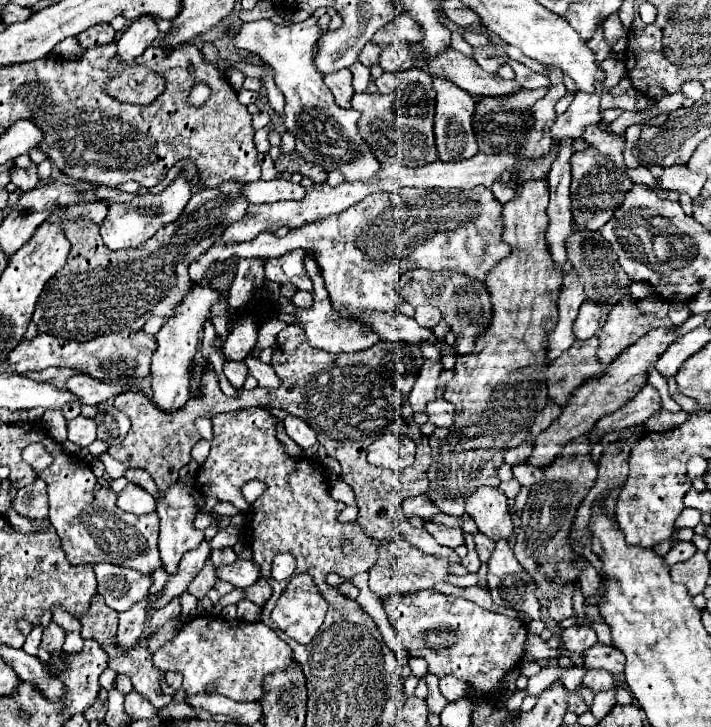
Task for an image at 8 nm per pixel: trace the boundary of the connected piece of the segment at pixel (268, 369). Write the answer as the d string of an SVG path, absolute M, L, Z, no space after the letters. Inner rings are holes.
M249 356L247 360L247 366L249 366L249 374L253 376L253 378L257 378L257 382L261 384L261 386L267 386L267 388L279 388L281 384L279 384L279 376L275 374L275 370L273 370L273 366L267 366L267 364L263 364L259 358L255 358L255 356Z

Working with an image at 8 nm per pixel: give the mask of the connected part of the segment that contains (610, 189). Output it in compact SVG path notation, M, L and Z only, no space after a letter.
M587 148L583 152L575 152L571 156L573 166L573 184L571 184L571 202L573 202L573 222L579 228L587 228L589 232L599 230L605 222L611 220L613 212L625 198L625 192L633 188L627 172L619 168L611 158L601 154L597 148Z

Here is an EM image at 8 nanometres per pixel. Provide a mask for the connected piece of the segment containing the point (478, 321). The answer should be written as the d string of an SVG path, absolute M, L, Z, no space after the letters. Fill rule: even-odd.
M409 270L399 278L399 296L411 306L431 304L437 306L443 320L449 322L451 330L457 336L457 354L465 354L473 348L481 330L487 328L491 318L491 300L487 290L481 284L471 284L465 274L459 272L429 272L429 270Z

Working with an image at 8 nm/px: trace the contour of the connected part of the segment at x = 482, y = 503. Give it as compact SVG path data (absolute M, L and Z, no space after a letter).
M479 488L475 496L465 500L465 512L477 522L479 532L493 542L509 540L513 536L513 518L507 496L499 488Z

